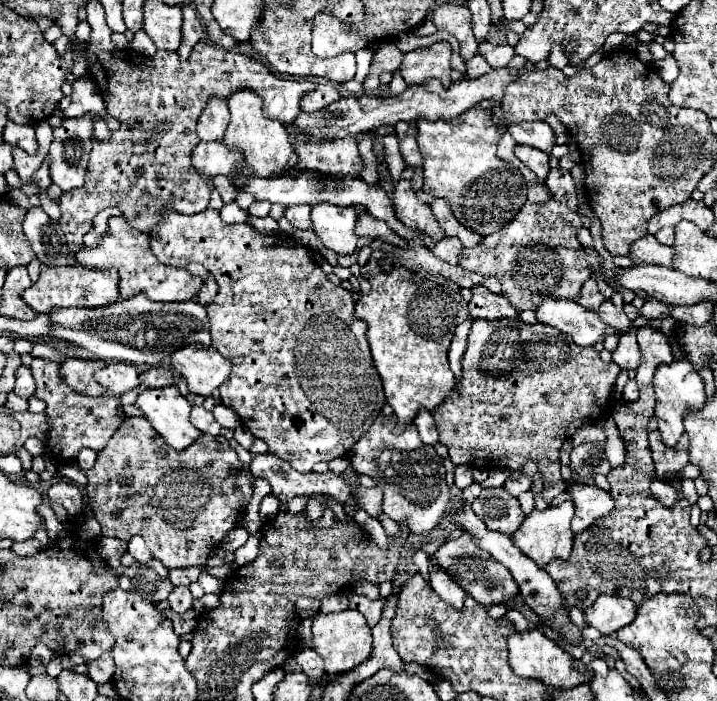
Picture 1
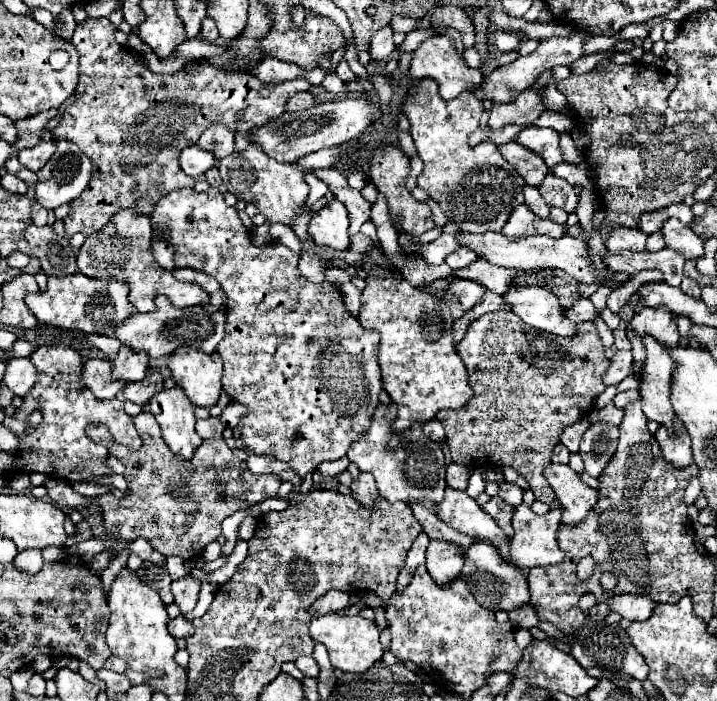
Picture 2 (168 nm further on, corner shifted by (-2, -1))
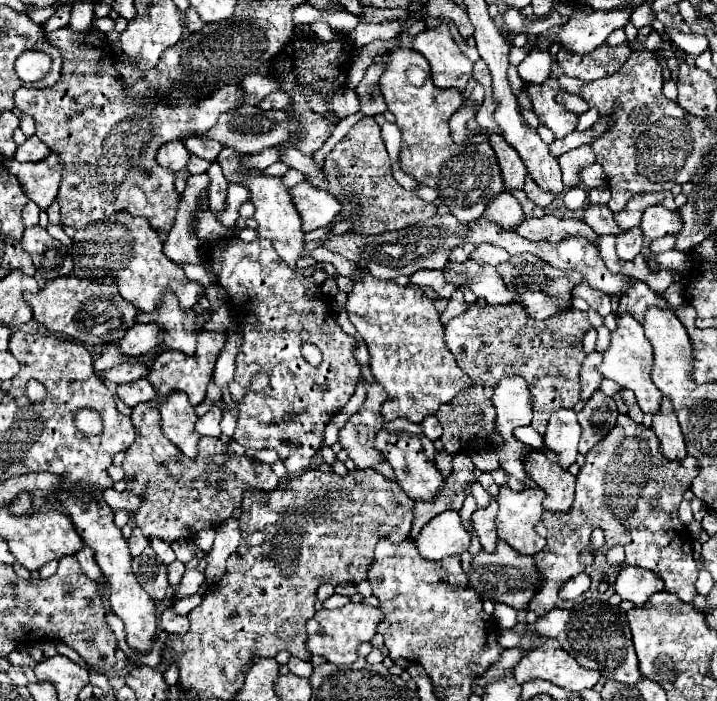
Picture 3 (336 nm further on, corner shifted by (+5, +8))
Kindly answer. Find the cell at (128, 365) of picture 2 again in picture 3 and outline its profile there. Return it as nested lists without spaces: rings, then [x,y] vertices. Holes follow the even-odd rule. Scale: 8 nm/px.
[[[136,323],[120,341],[120,351],[132,359],[140,353],[148,353],[162,343],[160,331],[162,329],[154,323]]]

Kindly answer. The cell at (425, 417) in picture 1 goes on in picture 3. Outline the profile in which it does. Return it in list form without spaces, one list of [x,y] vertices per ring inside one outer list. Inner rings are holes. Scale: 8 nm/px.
[[[436,415],[426,417],[426,421],[422,421],[422,429],[424,429],[426,437],[430,437],[432,441],[440,439],[440,435],[442,435],[442,425],[440,425],[440,421],[436,419]]]

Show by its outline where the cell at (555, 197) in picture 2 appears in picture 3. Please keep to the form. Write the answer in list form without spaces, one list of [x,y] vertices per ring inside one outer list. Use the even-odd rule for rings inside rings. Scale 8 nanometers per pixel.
[[[526,177],[526,183],[522,187],[528,195],[528,199],[534,203],[534,205],[540,205],[540,207],[548,207],[554,197],[550,197],[550,193],[542,193],[542,189],[538,189],[538,185],[534,185],[534,179],[532,177]]]

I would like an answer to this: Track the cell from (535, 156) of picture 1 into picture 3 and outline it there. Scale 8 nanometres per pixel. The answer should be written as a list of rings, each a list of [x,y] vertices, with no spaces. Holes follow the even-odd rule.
[[[490,133],[490,145],[496,153],[496,159],[498,159],[498,165],[500,165],[500,171],[502,171],[504,189],[506,191],[522,189],[524,177],[528,173],[526,173],[526,167],[522,165],[522,159],[518,157],[518,153],[504,141],[502,135],[496,135],[496,133]]]

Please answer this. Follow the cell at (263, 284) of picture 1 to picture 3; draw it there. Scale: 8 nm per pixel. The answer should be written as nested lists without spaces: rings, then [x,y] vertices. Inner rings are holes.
[[[240,239],[224,241],[224,251],[220,251],[220,247],[216,245],[212,249],[212,253],[206,255],[204,265],[208,271],[216,273],[220,285],[228,291],[228,297],[232,303],[236,299],[244,301],[242,305],[238,305],[244,341],[242,341],[240,353],[236,357],[236,381],[242,387],[248,387],[252,381],[252,375],[256,375],[260,371],[268,373],[268,377],[270,377],[270,385],[266,387],[266,391],[260,391],[260,393],[246,391],[246,395],[242,397],[242,401],[238,405],[240,415],[238,415],[234,441],[238,441],[246,449],[274,449],[280,455],[280,459],[290,475],[302,475],[304,469],[308,467],[310,459],[314,457],[314,453],[320,449],[320,443],[324,439],[324,427],[332,419],[332,413],[342,409],[356,391],[356,385],[360,381],[360,367],[354,357],[356,343],[348,333],[344,333],[336,325],[336,317],[330,311],[328,299],[324,299],[322,295],[314,295],[314,297],[308,295],[308,289],[314,287],[314,279],[294,273],[278,257],[278,253],[270,245],[270,241],[266,241],[266,239],[256,239],[252,243],[244,243]],[[306,341],[316,343],[324,355],[324,359],[318,367],[312,367],[300,355],[300,347]],[[292,413],[298,413],[298,415],[292,421],[282,421],[286,415],[292,415]]]

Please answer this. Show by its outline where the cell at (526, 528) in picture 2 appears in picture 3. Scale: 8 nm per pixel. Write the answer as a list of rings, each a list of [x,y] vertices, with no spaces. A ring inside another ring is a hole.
[[[508,485],[500,487],[500,493],[496,497],[498,501],[498,515],[496,515],[496,533],[500,541],[506,541],[510,547],[514,547],[522,555],[536,555],[546,547],[546,539],[540,537],[534,527],[540,521],[544,509],[542,509],[542,489],[538,487],[526,487],[522,491],[512,491]]]

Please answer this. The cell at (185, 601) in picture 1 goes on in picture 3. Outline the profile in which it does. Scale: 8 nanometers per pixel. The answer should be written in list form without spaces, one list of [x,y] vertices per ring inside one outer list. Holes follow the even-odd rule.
[[[172,561],[172,563],[168,565],[168,581],[170,581],[170,585],[178,587],[178,581],[182,579],[182,573],[184,573],[184,563]]]

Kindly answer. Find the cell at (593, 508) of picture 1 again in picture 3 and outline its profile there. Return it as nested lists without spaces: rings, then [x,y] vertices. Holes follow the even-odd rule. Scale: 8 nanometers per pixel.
[[[532,451],[524,461],[524,471],[546,493],[546,511],[568,511],[572,507],[576,477],[552,463],[546,453]]]

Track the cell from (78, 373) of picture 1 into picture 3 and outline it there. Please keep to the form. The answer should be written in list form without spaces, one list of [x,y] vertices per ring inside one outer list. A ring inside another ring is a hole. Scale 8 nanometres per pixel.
[[[120,363],[108,371],[104,371],[100,377],[102,379],[108,379],[108,381],[114,381],[114,383],[130,383],[130,381],[136,381],[136,379],[142,379],[148,375],[148,367],[144,363]]]

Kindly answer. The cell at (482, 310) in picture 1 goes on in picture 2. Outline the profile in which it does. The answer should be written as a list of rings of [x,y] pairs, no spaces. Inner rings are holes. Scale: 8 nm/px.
[[[455,278],[453,286],[451,286],[451,292],[459,296],[459,300],[461,300],[465,310],[471,310],[473,306],[477,306],[483,300],[485,288],[481,284],[477,284],[477,282],[473,282],[473,280]]]

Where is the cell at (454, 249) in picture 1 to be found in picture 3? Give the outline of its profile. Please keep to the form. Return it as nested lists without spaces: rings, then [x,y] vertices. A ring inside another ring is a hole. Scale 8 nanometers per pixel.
[[[464,243],[464,245],[460,245],[454,253],[450,253],[450,259],[452,261],[468,261],[470,259],[470,253],[476,249],[476,245],[472,245],[472,243]]]

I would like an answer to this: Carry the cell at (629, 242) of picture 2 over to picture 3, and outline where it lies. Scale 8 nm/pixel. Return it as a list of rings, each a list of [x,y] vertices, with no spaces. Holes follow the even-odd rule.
[[[586,205],[582,215],[584,223],[588,223],[598,235],[618,235],[622,231],[614,221],[614,213],[606,205]]]

